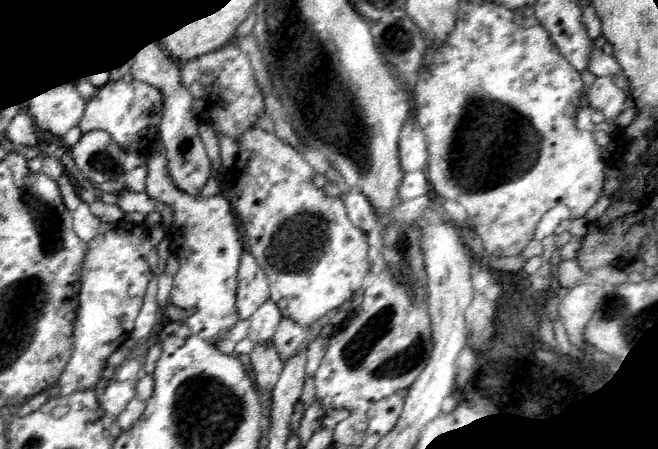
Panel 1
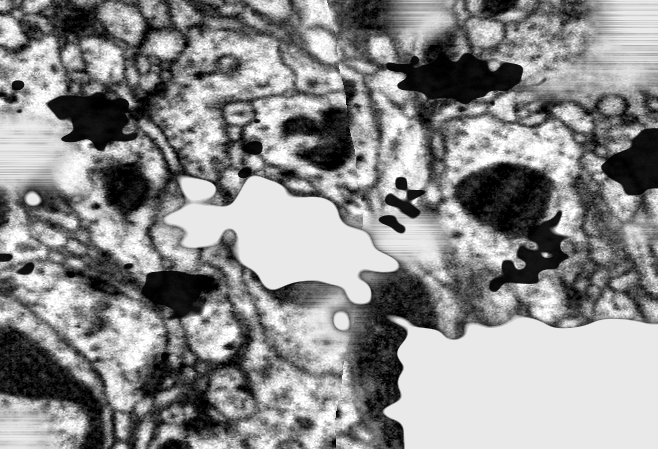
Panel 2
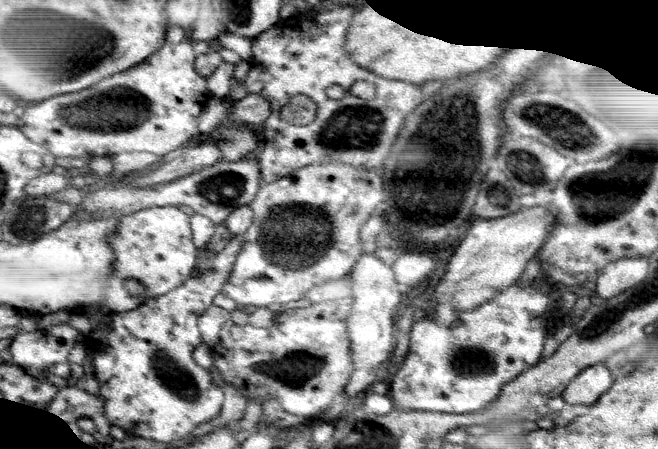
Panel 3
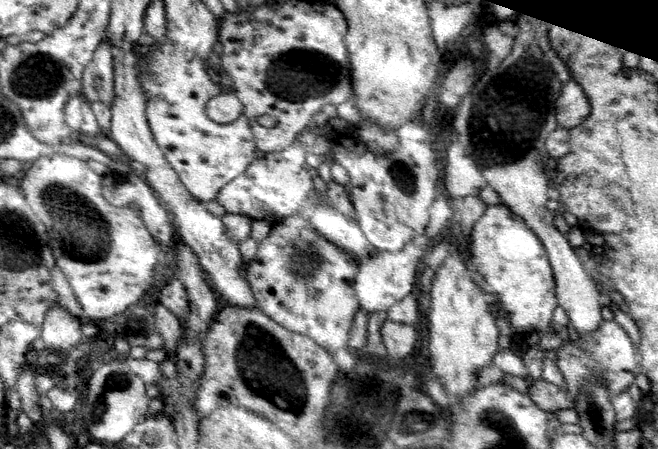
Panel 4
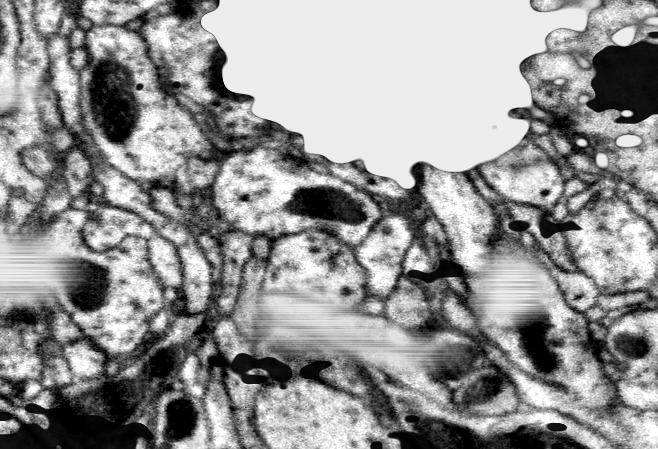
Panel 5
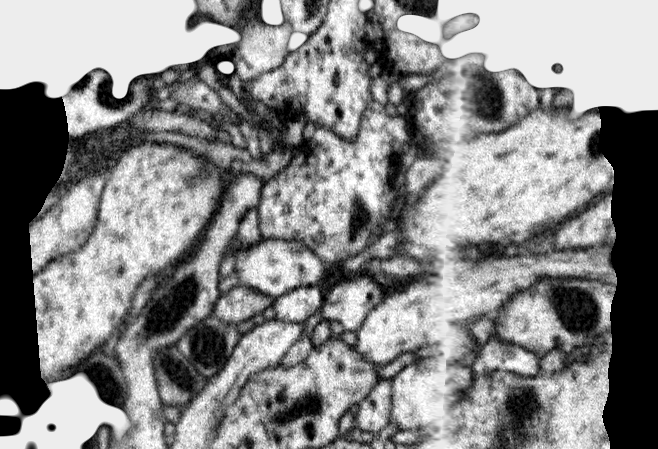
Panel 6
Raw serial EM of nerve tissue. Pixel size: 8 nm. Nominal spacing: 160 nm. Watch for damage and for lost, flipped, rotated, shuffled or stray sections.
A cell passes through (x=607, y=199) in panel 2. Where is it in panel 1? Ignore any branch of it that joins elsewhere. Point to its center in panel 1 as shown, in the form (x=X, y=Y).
(x=605, y=94)

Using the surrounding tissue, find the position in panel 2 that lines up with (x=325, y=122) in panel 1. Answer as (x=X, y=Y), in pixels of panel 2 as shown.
(x=379, y=322)

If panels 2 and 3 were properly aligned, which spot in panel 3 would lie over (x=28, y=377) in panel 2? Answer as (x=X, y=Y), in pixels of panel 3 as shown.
(x=84, y=40)

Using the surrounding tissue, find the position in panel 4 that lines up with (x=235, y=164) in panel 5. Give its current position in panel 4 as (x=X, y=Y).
(x=255, y=166)

